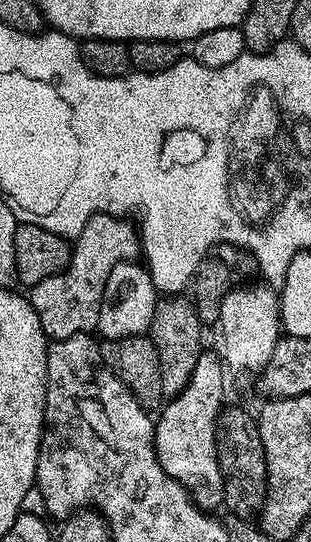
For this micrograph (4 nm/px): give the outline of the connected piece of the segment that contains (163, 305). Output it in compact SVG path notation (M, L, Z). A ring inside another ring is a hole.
M166 294L159 299L154 317L150 323L150 341L156 346L160 358L160 386L162 395L166 398L173 398L188 386L192 374L196 370L198 356L204 350L202 344L202 331L204 325L198 317L198 311L194 308L193 299L182 294Z

